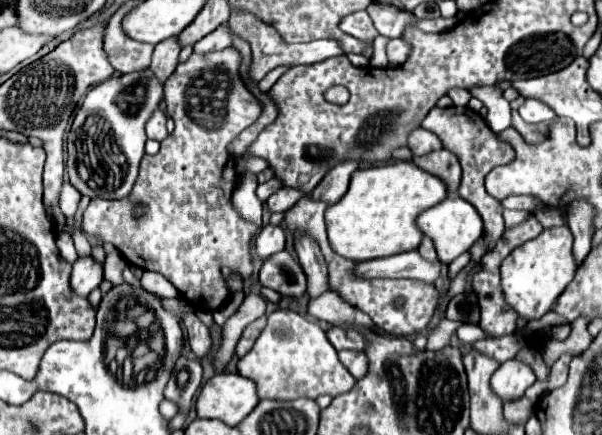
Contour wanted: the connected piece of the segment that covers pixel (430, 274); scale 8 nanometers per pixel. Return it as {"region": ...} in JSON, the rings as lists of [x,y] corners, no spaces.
{"region":[[[407,251],[391,257],[371,259],[363,263],[355,263],[353,267],[355,277],[363,279],[377,279],[377,277],[409,277],[433,283],[439,277],[439,261],[429,263],[417,251]]]}

